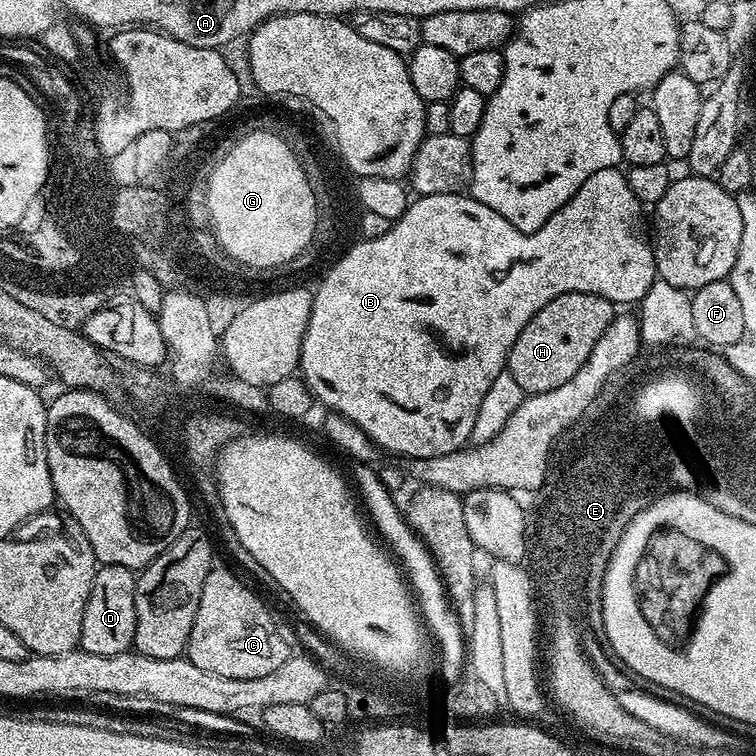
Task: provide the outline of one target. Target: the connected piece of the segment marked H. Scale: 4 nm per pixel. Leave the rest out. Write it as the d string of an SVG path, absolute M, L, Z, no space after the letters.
M585 292L558 294L558 298L546 302L546 306L542 306L542 310L538 310L538 314L534 314L534 318L526 322L522 334L518 334L518 342L514 342L510 350L506 371L513 376L514 381L518 382L525 394L537 396L546 394L546 390L558 390L558 386L570 382L570 378L574 378L574 374L582 370L594 346L598 346L598 340L602 338L602 334L606 334L606 330L617 315L617 309L612 301L598 294Z

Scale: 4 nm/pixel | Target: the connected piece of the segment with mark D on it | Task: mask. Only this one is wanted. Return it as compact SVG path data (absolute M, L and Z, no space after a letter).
M106 564L96 569L94 586L82 614L82 630L79 647L90 654L122 654L133 647L132 639L136 633L136 593L137 573L126 566Z

